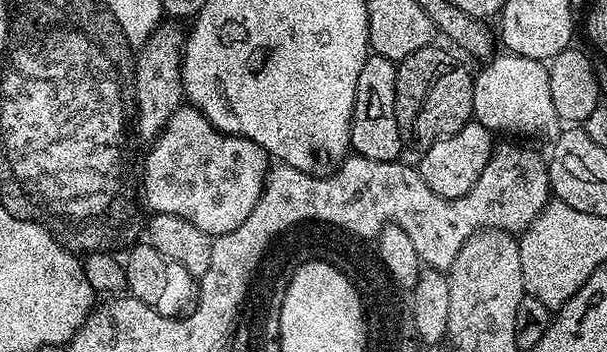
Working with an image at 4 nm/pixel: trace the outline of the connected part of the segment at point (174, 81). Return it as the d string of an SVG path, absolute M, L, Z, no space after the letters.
M168 23L162 24L150 36L145 48L140 50L135 61L134 100L135 133L152 143L163 131L167 119L181 108L183 90L181 87L181 54L185 52L184 32L172 29Z

